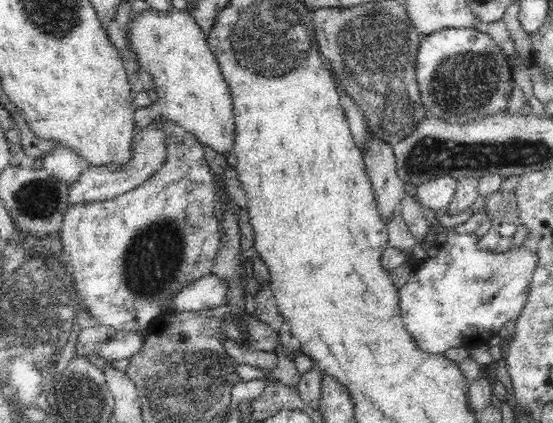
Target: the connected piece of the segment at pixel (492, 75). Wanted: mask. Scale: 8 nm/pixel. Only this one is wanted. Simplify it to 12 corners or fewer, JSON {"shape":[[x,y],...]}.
{"shape":[[482,28],[426,35],[427,115],[466,124],[507,109],[510,59]]}

